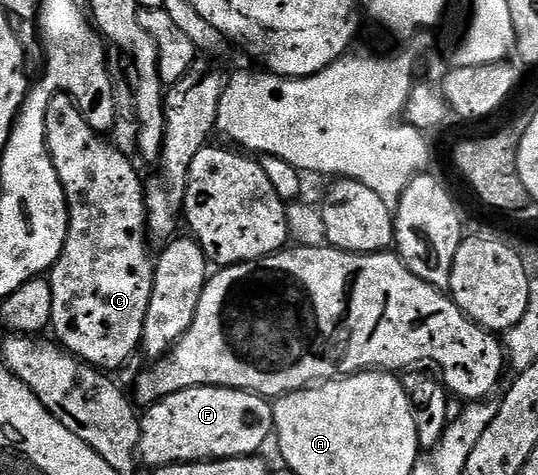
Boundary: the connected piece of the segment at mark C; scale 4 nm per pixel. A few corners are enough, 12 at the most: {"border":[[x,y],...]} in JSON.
{"border":[[65,92],[44,116],[70,213],[53,337],[115,372],[152,300],[138,170]]}

